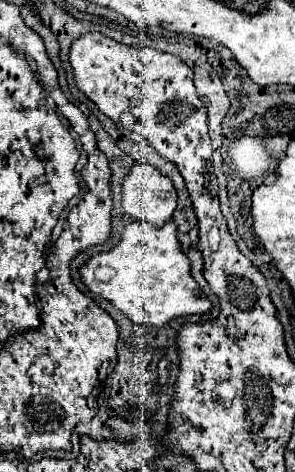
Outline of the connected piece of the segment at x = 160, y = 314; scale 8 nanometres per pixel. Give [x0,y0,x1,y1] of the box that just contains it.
[80,220,212,328]

